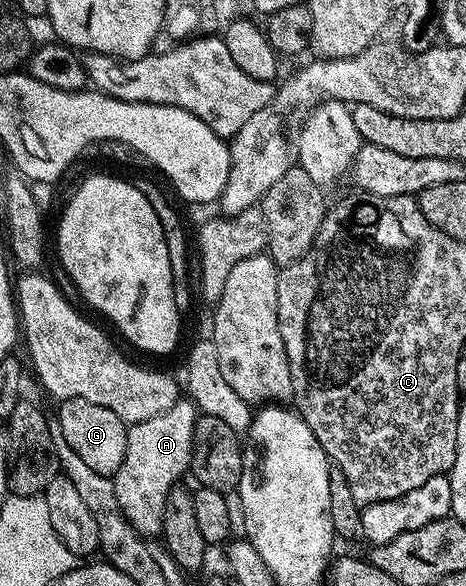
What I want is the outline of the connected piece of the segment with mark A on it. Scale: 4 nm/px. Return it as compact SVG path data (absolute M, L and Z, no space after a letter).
M180 400L173 404L173 408L149 420L128 425L125 460L121 460L121 468L113 475L113 481L117 504L126 522L138 535L162 535L167 497L180 481L178 478L191 469L196 417L194 401Z

